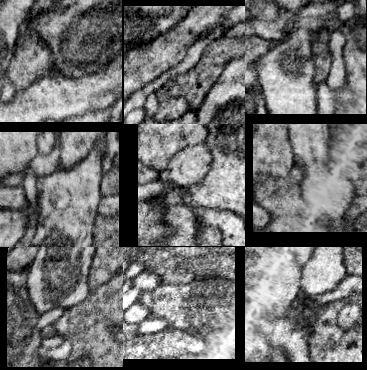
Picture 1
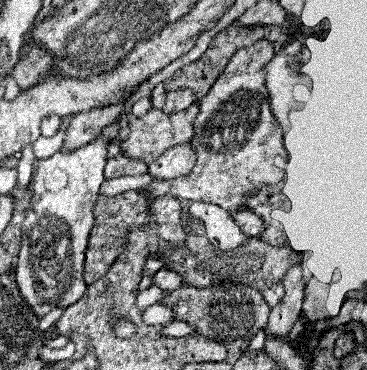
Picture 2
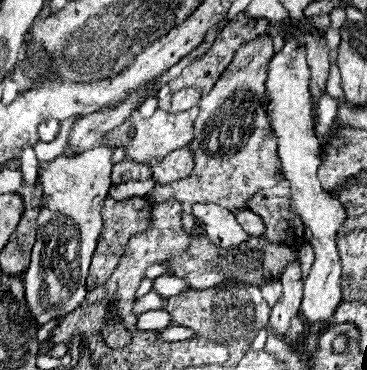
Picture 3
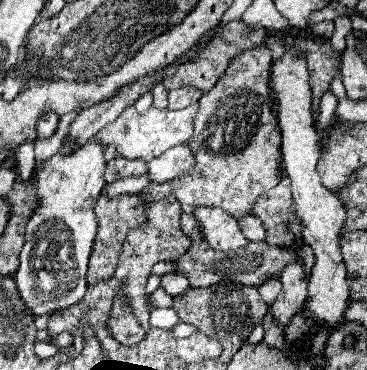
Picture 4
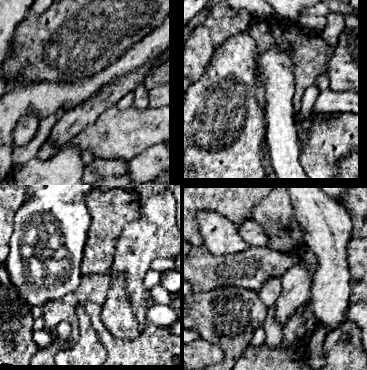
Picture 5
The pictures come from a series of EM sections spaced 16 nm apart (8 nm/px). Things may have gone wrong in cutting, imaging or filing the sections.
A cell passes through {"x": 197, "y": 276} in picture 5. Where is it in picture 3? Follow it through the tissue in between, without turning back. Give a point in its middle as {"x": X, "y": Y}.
{"x": 258, "y": 261}

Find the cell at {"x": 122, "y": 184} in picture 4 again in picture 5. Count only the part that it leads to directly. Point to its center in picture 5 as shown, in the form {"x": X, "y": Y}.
{"x": 109, "y": 184}

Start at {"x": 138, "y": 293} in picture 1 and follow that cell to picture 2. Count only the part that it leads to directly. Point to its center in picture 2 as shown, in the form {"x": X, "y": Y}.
{"x": 153, "y": 295}

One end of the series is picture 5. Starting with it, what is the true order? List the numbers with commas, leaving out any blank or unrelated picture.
5, 4, 3, 2, 1

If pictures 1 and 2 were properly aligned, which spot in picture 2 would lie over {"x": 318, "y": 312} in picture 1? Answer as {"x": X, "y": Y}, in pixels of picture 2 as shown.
{"x": 315, "y": 338}

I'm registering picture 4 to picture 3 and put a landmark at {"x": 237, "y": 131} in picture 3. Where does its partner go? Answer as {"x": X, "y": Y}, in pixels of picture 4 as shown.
{"x": 244, "y": 127}

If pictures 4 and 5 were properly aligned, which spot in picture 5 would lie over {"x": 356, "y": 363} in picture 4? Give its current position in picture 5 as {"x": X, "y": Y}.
{"x": 352, "y": 359}

